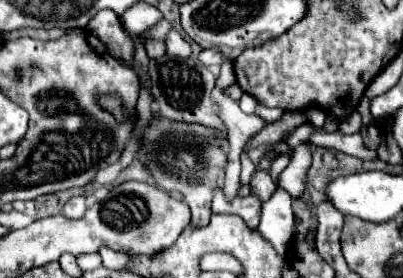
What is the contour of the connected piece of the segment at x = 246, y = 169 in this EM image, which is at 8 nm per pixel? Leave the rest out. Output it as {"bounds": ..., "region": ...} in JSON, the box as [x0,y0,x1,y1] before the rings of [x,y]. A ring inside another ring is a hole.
{"bounds":[241,145,255,185],"region":[[[247,145],[243,147],[243,153],[241,153],[241,183],[243,183],[243,185],[247,185],[247,183],[251,181],[251,173],[255,173],[255,165],[253,165],[251,159],[247,157],[245,149],[247,149]]]}

